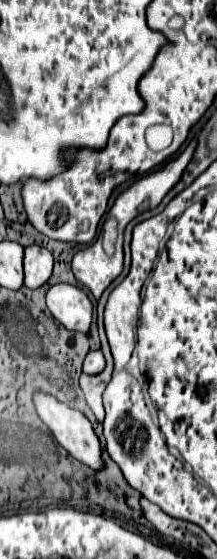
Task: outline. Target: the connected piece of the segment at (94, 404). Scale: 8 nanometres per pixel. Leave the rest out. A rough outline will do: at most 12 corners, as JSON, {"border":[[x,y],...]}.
{"border":[[112,355],[102,375],[82,375],[82,391],[100,423],[104,421],[102,393],[112,379]]}

